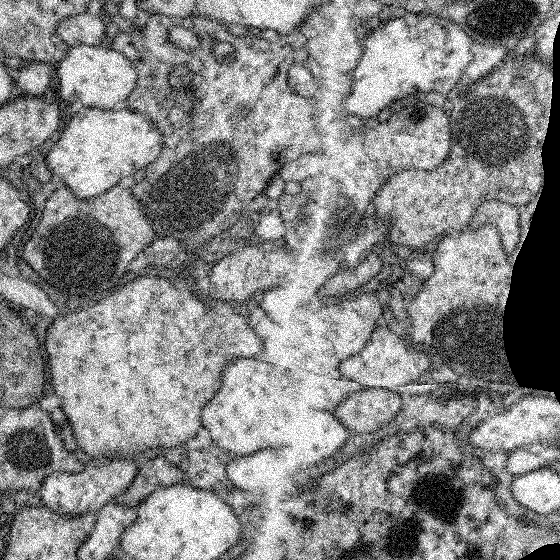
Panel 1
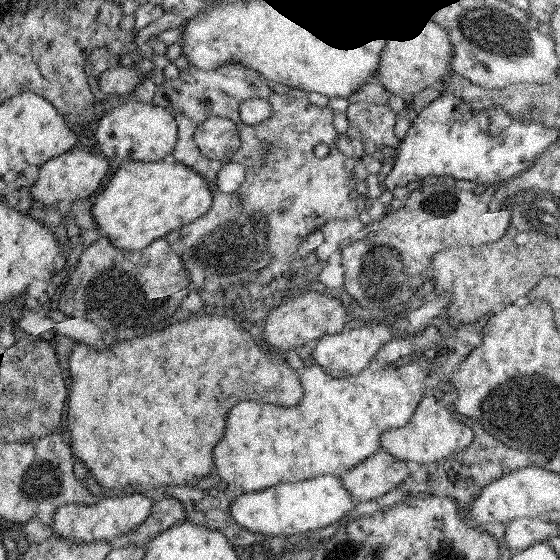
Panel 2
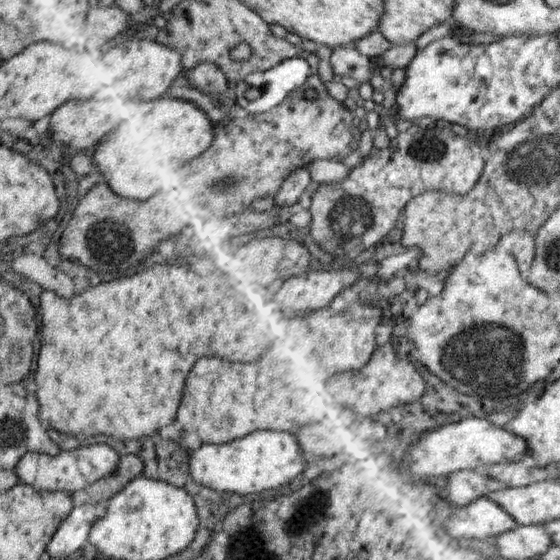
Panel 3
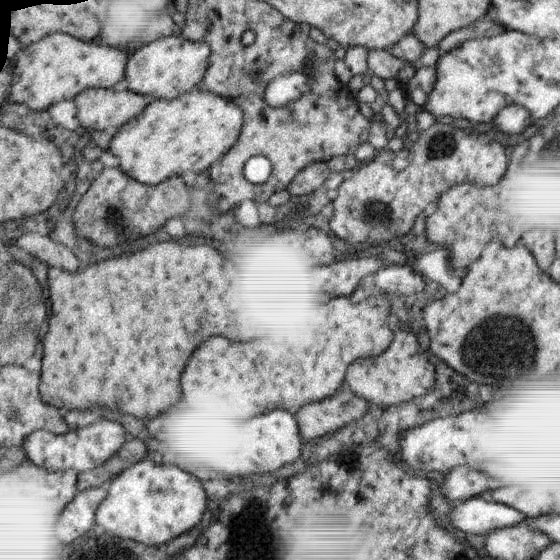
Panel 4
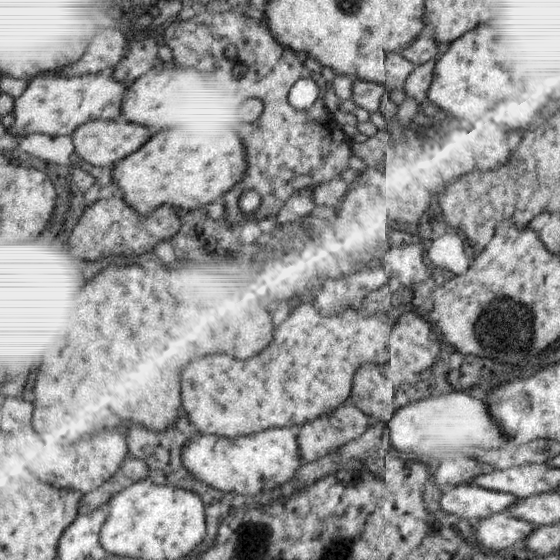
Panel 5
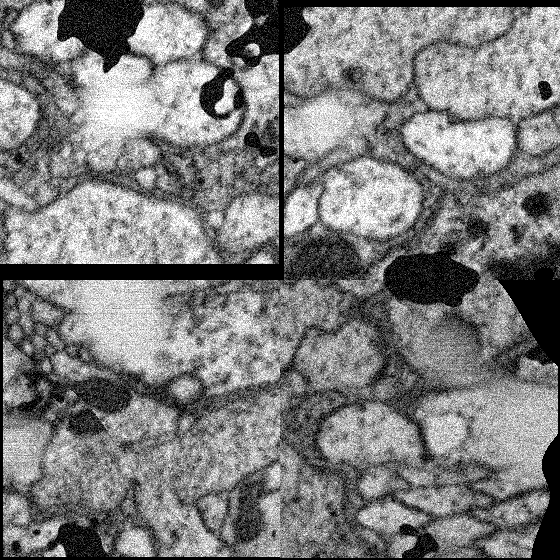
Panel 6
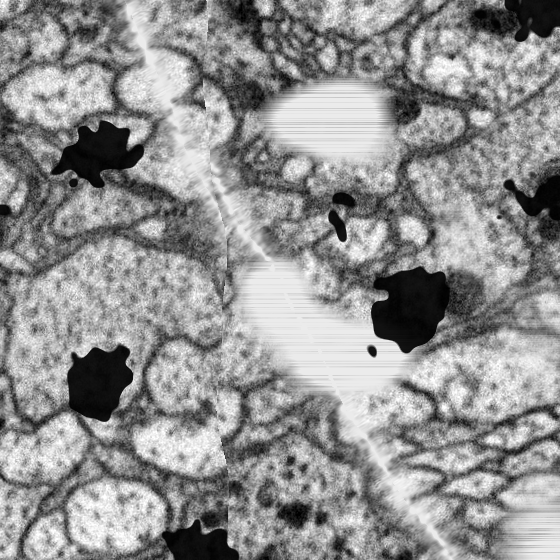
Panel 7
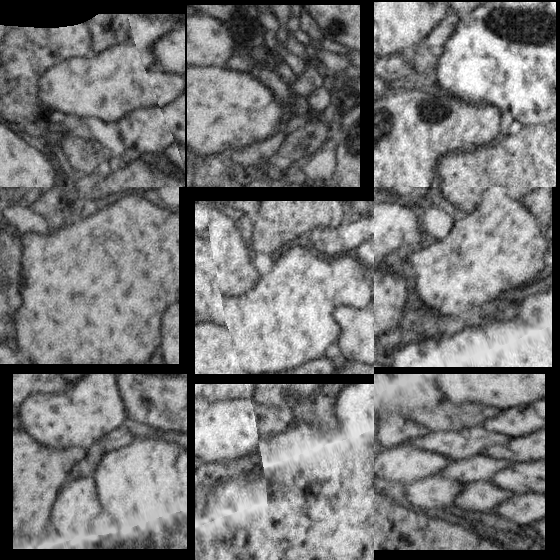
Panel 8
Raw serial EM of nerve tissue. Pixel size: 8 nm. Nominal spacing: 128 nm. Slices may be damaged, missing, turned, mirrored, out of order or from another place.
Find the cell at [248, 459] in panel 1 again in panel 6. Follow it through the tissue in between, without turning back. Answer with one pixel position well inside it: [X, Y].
[470, 150]

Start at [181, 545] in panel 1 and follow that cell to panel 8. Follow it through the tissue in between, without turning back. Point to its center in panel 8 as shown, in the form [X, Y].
[150, 480]

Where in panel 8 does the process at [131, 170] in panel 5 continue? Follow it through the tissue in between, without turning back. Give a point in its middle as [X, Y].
[212, 110]

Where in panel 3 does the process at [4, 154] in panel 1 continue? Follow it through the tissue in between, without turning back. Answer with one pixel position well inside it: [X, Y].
[78, 125]

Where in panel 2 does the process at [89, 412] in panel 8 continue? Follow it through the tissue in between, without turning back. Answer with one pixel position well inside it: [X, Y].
[115, 516]

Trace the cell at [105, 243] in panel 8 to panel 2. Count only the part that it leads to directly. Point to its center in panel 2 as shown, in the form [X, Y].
[148, 413]

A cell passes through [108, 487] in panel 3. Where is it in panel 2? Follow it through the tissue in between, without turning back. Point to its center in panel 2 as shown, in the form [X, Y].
[169, 512]

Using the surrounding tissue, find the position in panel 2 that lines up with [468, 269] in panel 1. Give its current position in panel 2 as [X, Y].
[520, 351]

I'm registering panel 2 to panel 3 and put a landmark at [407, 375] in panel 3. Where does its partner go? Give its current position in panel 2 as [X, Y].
[447, 420]

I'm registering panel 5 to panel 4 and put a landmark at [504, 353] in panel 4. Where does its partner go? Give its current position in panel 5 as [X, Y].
[510, 343]

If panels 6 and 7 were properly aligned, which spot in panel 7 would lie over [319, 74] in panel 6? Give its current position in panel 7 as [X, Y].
[53, 406]

